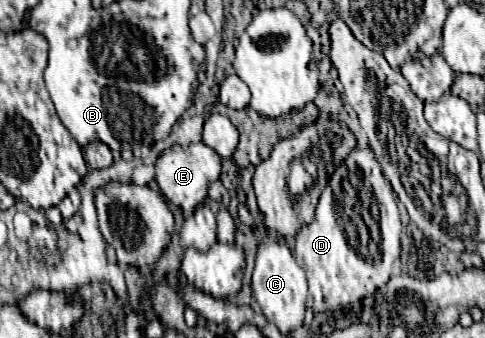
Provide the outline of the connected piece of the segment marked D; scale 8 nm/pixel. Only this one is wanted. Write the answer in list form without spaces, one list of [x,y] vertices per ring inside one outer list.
[[[387,180],[386,188],[372,188],[373,194],[377,197],[381,206],[381,219],[379,227],[381,231],[381,255],[374,259],[368,255],[366,259],[354,251],[354,247],[348,243],[348,237],[344,233],[340,215],[336,211],[334,203],[318,203],[316,217],[310,225],[302,227],[296,235],[296,247],[294,257],[300,261],[300,265],[306,271],[308,279],[308,303],[312,311],[328,311],[334,309],[334,305],[350,305],[356,301],[362,301],[364,297],[374,295],[378,289],[382,289],[390,277],[392,267],[401,256],[401,220],[399,216],[397,198]]]

